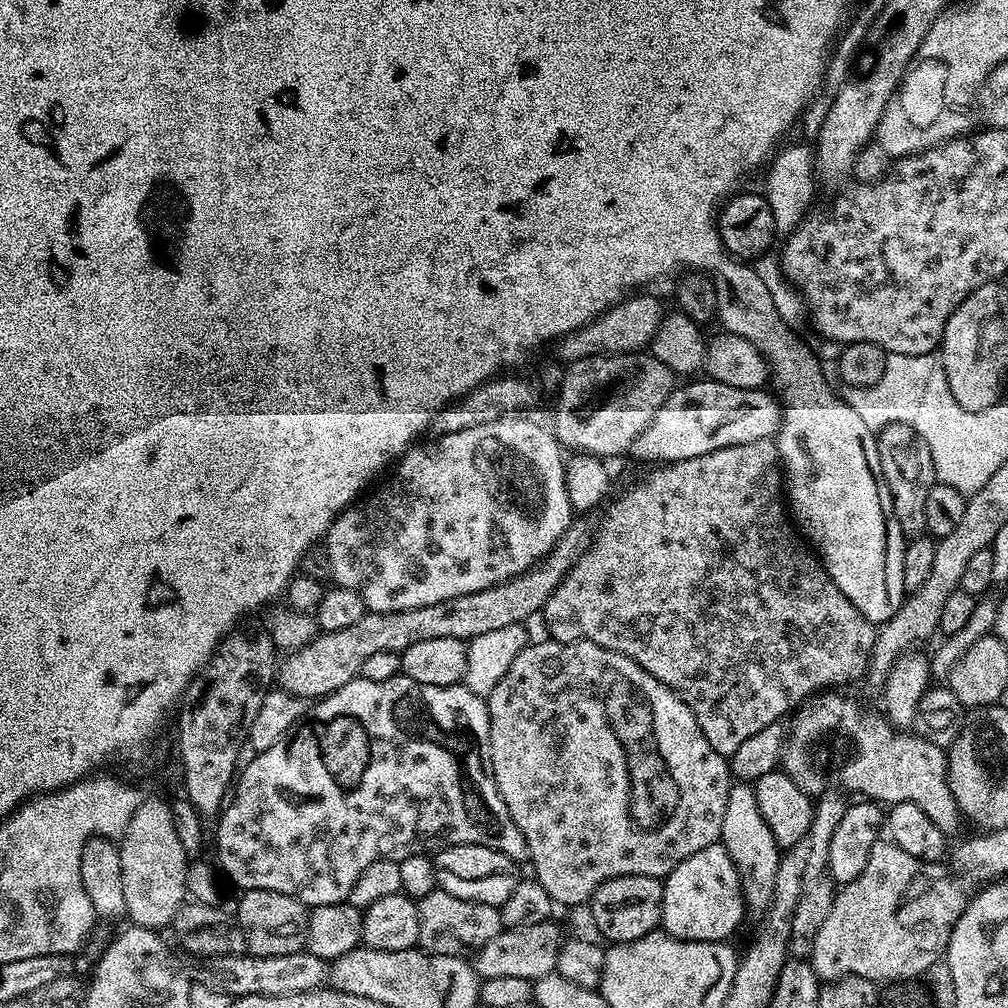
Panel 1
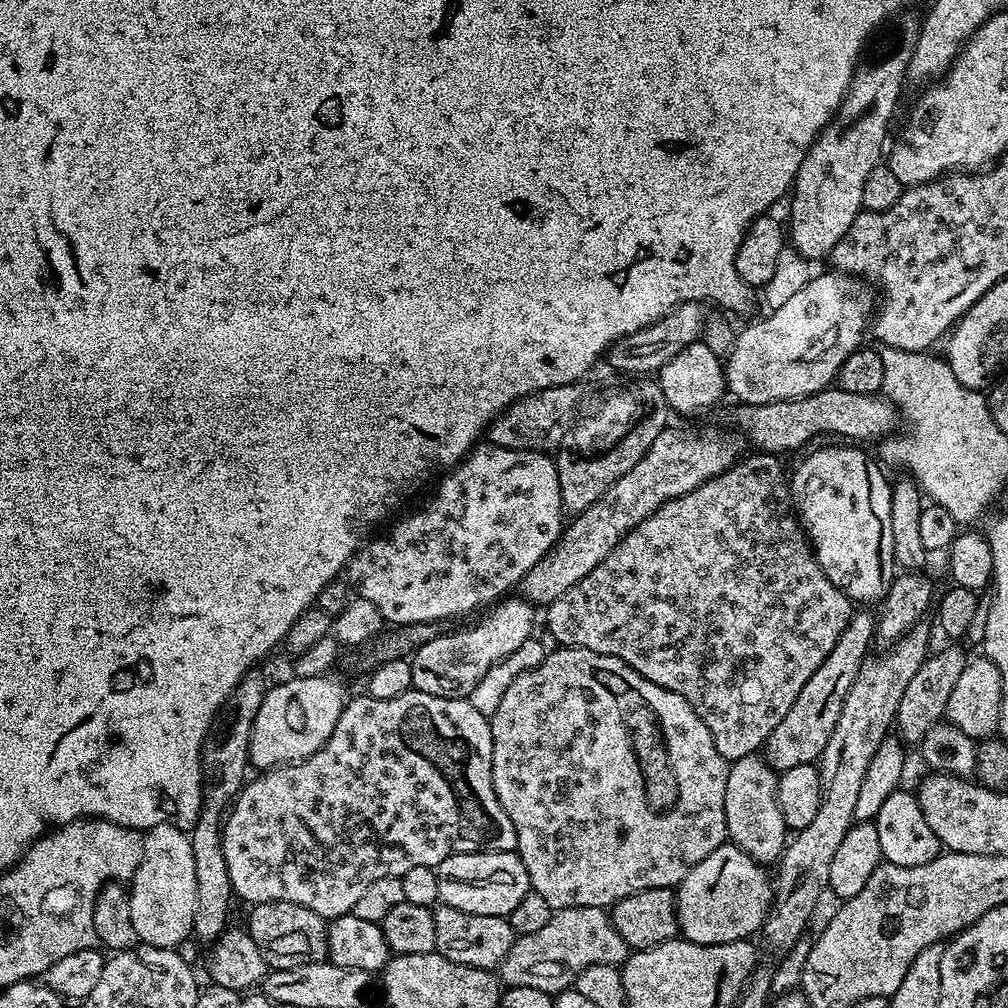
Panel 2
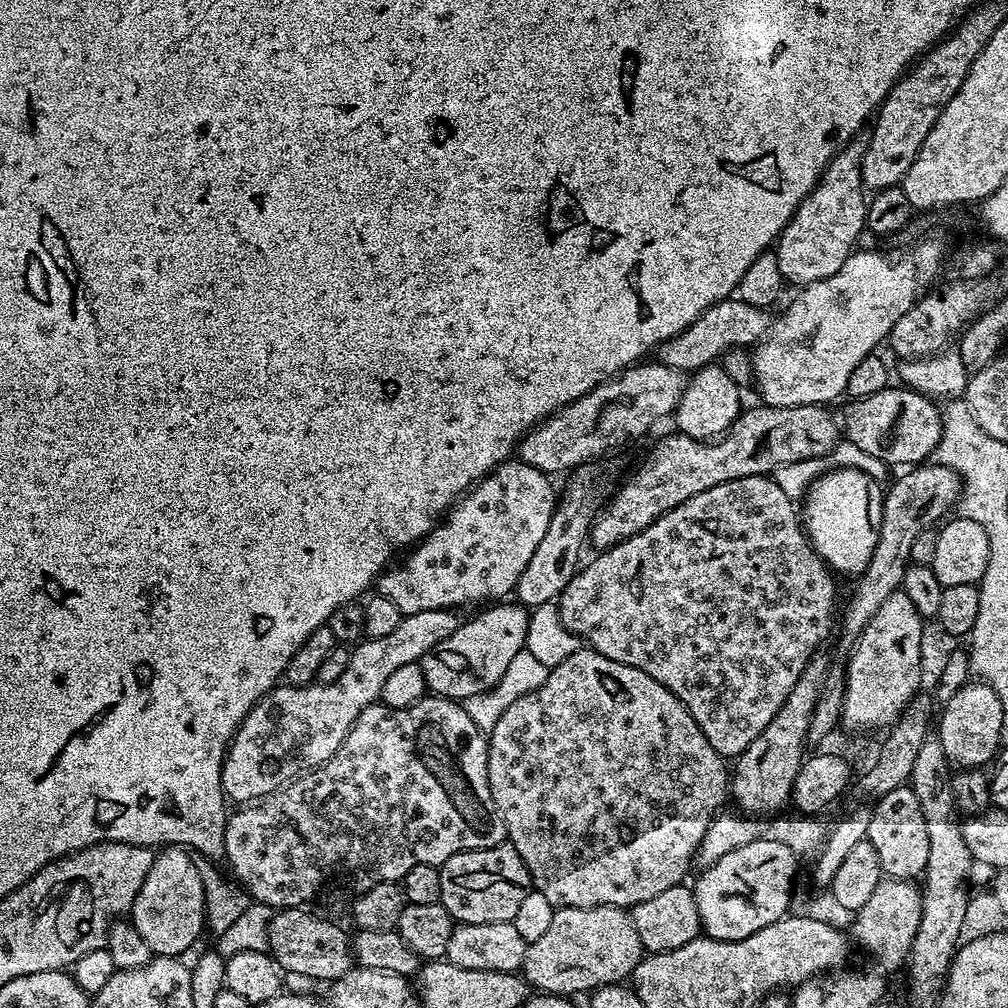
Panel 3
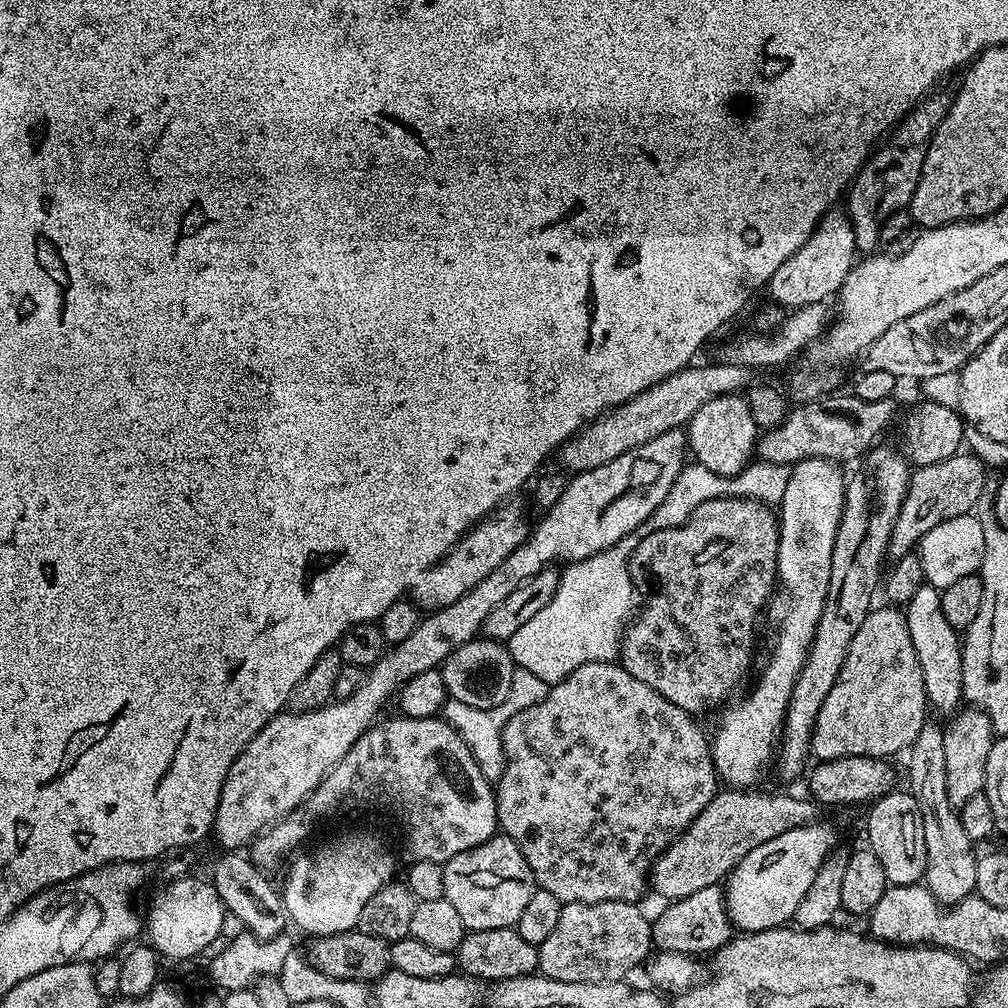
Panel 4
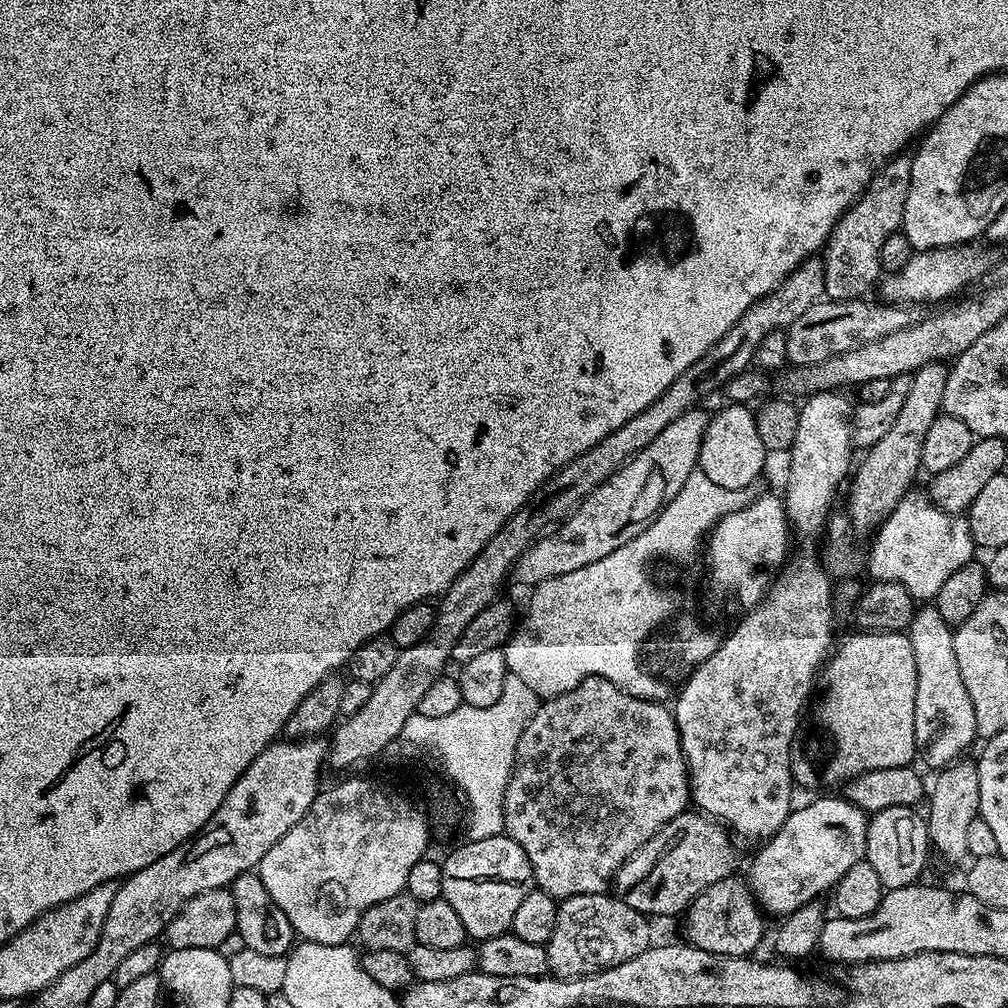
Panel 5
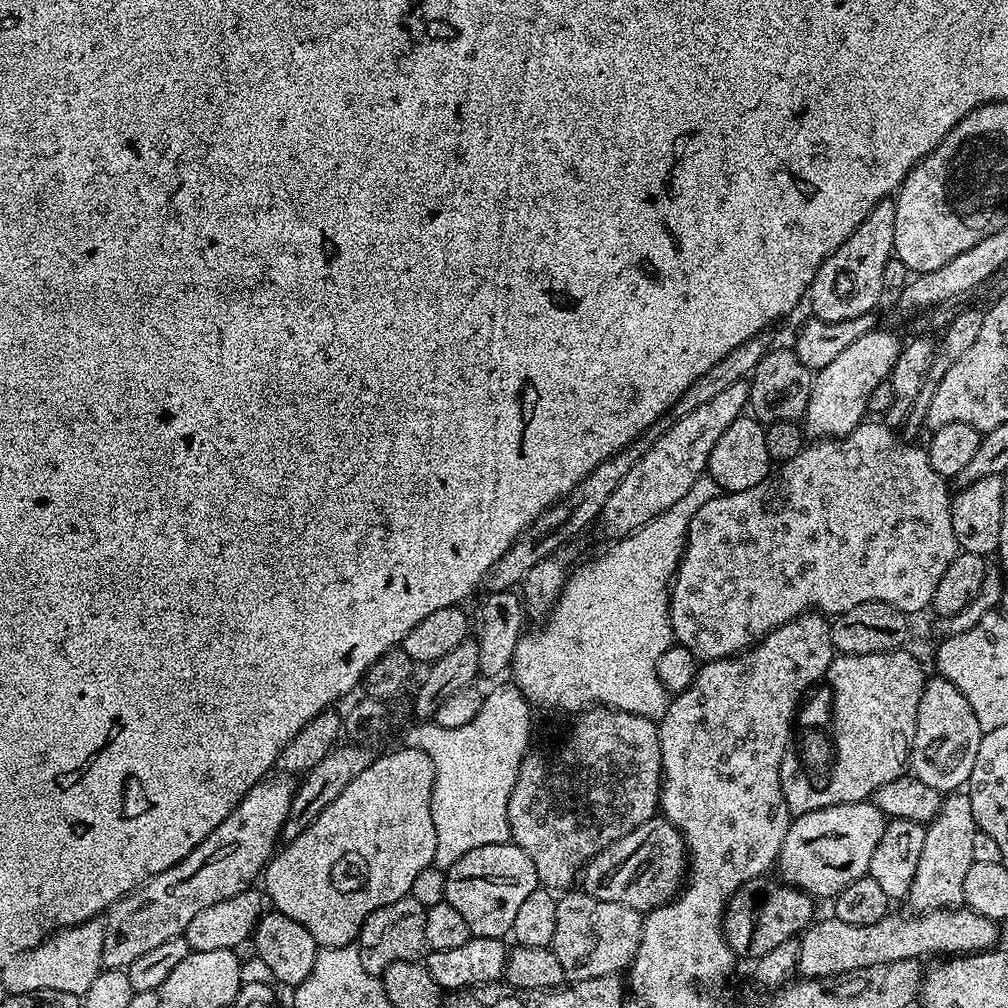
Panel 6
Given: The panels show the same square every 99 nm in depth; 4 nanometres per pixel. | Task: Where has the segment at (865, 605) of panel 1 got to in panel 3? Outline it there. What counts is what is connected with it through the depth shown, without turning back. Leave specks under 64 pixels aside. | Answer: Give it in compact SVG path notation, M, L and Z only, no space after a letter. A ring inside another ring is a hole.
M836 468L833 472L824 472L809 486L804 508L802 504L802 527L812 549L833 573L841 572L844 576L859 578L870 566L870 558L874 554L874 548L878 546L883 505L882 488L876 485L876 480L870 473L863 472L860 468Z

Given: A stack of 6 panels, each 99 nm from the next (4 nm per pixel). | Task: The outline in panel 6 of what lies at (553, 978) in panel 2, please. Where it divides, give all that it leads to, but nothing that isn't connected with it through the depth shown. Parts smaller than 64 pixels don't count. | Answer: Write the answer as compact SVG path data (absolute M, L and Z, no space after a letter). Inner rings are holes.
M582 890L561 895L556 909L558 923L554 925L550 947L558 962L562 962L562 970L569 981L613 976L631 965L642 938L644 916L641 913L618 902L602 902Z

